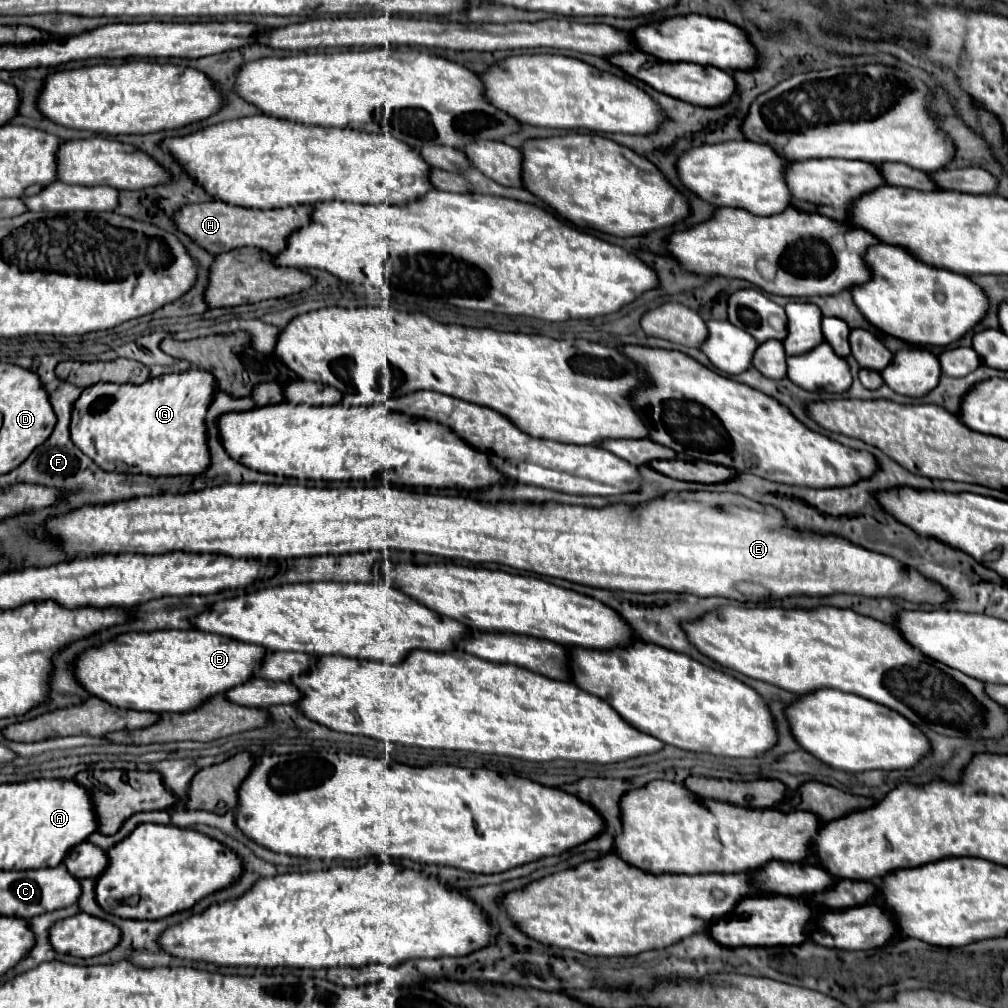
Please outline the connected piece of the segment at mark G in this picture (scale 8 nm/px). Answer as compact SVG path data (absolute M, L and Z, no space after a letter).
M189 369L183 373L161 375L143 385L113 385L97 383L81 393L73 407L71 439L91 457L103 471L113 473L143 473L151 477L199 475L209 469L209 445L205 443L205 413L217 393L217 381L209 371Z

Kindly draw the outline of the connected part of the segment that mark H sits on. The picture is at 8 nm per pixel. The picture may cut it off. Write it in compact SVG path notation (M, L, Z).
M209 201L199 205L185 205L173 213L173 227L191 237L199 247L211 255L225 253L233 247L257 247L269 255L279 255L285 247L285 239L299 227L311 221L309 205L295 205L287 209L245 209L233 207L221 201Z

